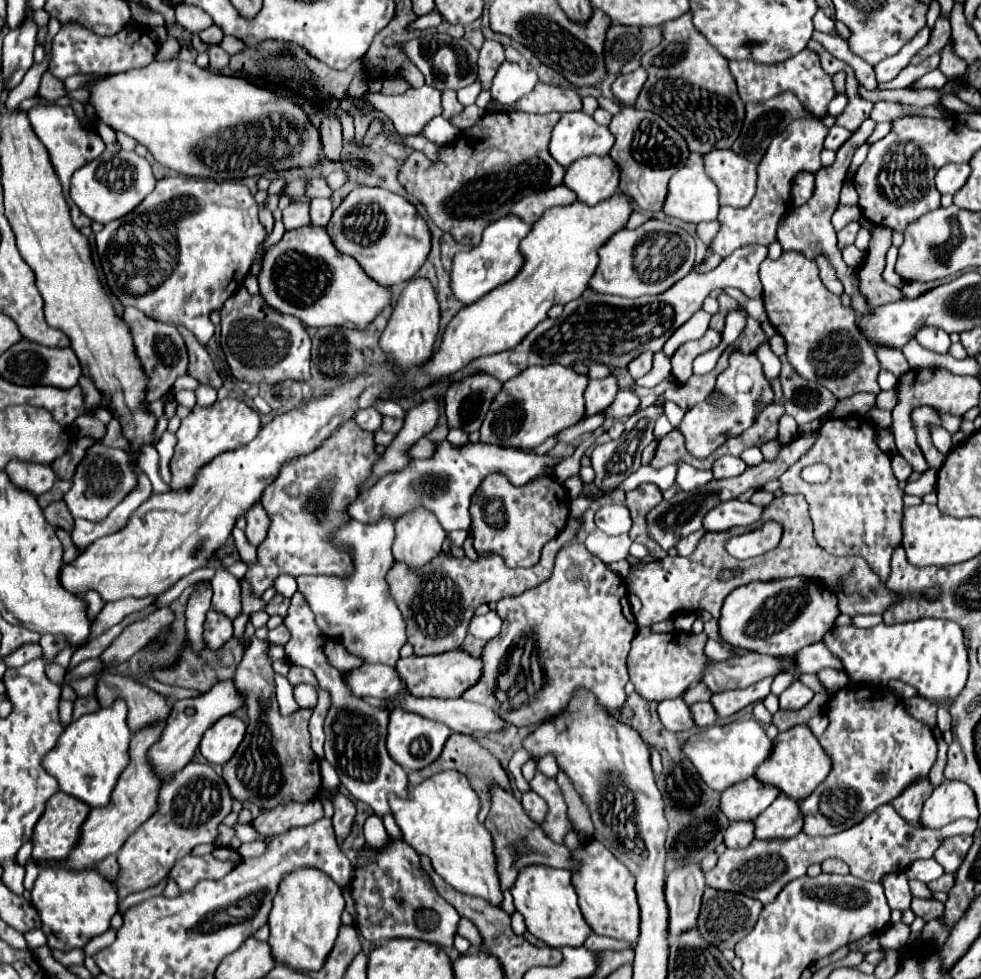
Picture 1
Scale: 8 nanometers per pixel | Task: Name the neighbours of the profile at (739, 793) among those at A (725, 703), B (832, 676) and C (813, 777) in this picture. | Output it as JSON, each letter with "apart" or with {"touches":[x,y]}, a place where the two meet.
{"A":"apart","B":"apart","C":{"touches":[768,784]}}

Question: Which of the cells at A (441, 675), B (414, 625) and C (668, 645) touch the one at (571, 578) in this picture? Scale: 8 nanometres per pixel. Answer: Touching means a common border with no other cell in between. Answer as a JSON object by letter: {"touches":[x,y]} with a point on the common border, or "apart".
{"A":{"touches":[478,679]},"B":{"touches":[541,582]},"C":{"touches":[628,655]}}

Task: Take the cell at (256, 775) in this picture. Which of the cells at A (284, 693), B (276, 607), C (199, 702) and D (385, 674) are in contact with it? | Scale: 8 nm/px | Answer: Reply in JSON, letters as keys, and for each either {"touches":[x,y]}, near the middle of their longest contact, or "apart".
{"A":{"touches":[277,700]},"B":"apart","C":{"touches":[240,691]},"D":"apart"}

